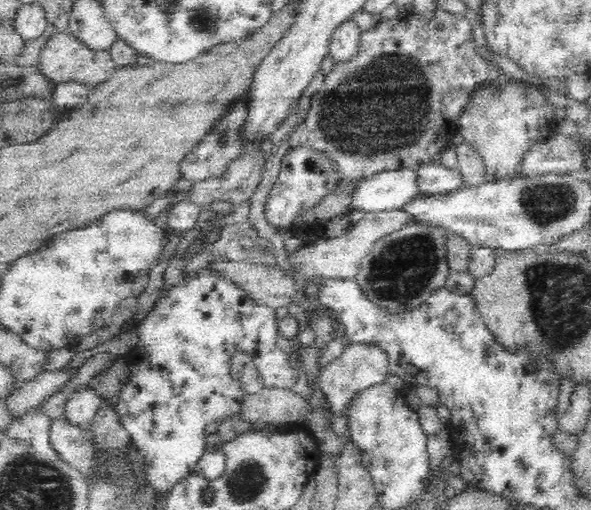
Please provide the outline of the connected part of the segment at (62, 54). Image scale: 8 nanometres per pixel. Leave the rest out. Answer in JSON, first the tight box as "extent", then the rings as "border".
{"extent":[39,30,119,87],"border":[[[66,30],[57,31],[50,37],[45,47],[40,52],[39,67],[53,82],[67,82],[67,80],[78,80],[90,87],[109,80],[109,77],[119,66],[113,60],[110,49],[101,48],[101,50],[89,48],[84,42],[81,42],[75,35]]]}

